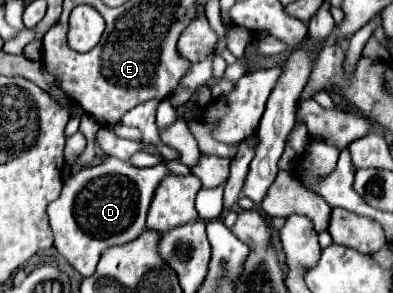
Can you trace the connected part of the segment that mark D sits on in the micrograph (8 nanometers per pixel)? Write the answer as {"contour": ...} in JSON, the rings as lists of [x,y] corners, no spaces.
{"contour":[[[115,157],[105,159],[101,165],[79,169],[63,185],[61,197],[47,207],[51,231],[55,235],[55,249],[83,277],[91,277],[105,249],[129,243],[145,229],[145,219],[155,189],[167,175],[171,175],[171,171],[163,163],[157,167],[139,169]]]}

